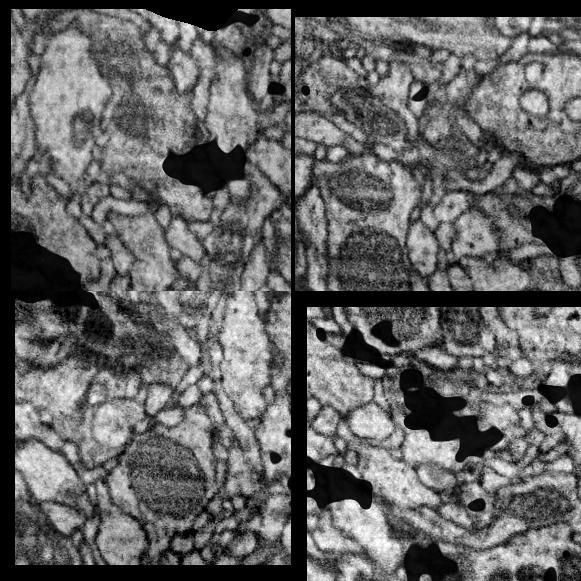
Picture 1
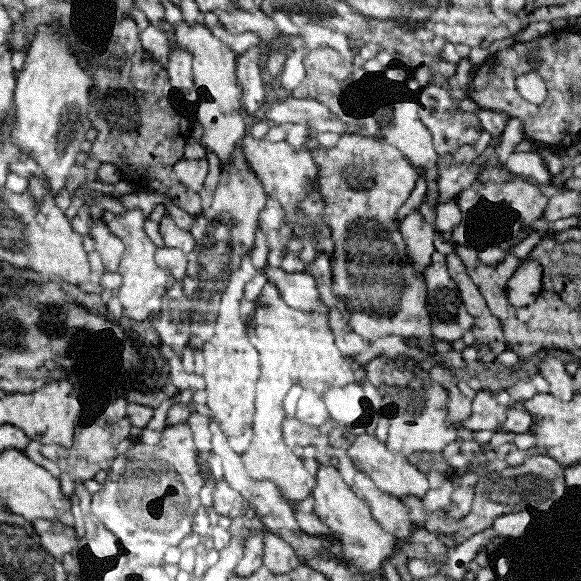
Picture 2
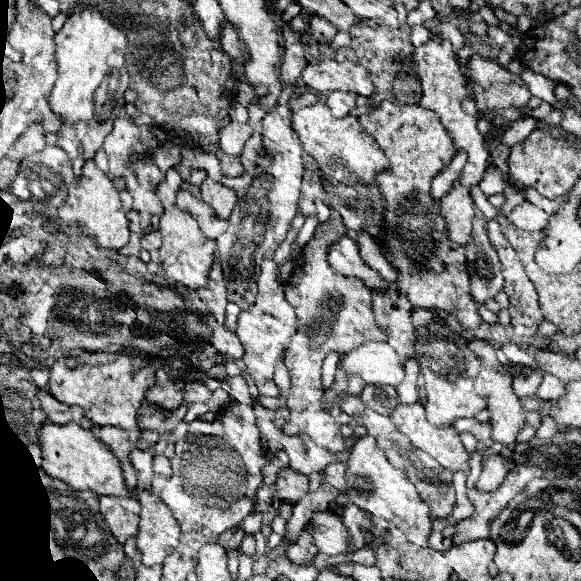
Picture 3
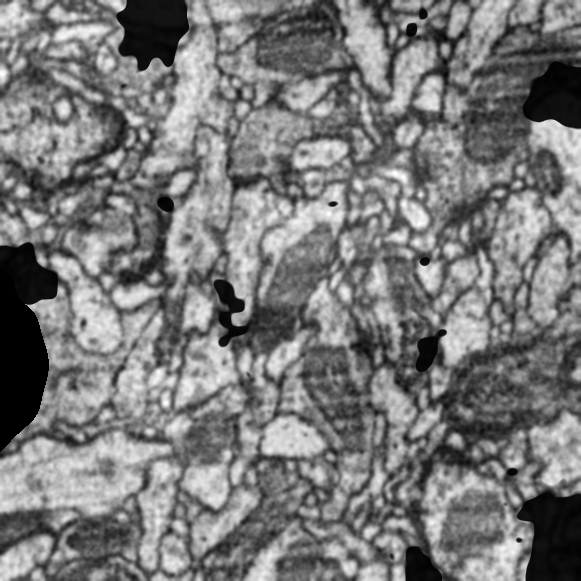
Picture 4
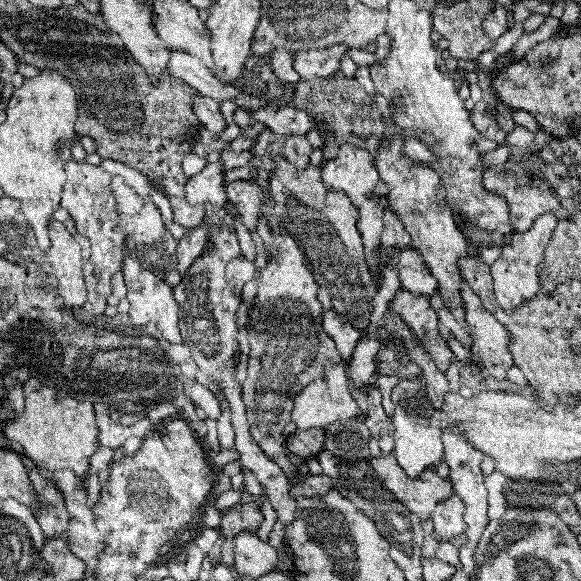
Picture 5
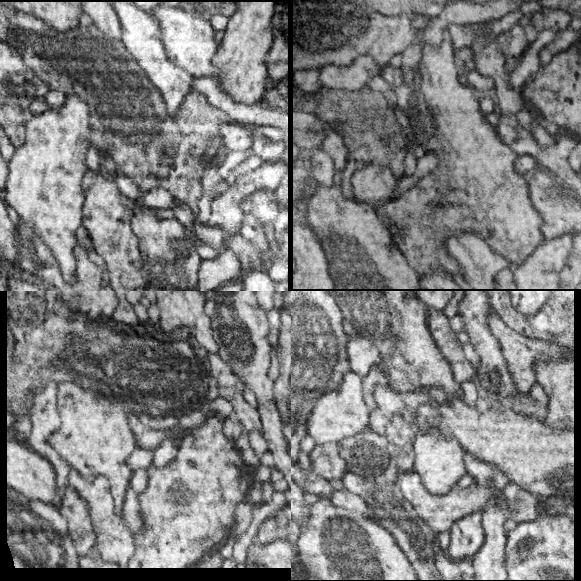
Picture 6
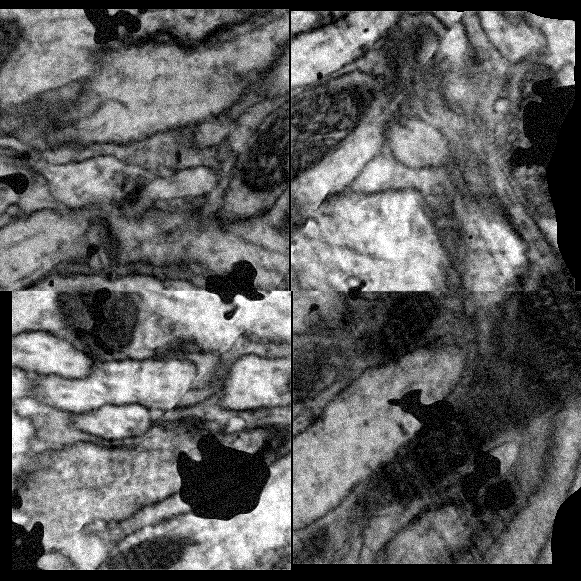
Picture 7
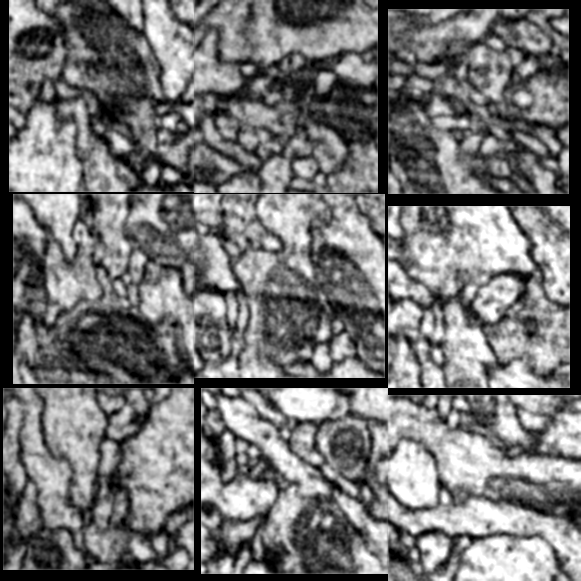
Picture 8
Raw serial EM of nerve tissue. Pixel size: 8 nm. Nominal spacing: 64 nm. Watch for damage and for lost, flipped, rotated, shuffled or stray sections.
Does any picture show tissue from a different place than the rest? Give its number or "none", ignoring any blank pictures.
7

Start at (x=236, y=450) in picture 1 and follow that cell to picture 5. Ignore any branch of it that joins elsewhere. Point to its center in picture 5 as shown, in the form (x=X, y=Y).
(x=243, y=517)

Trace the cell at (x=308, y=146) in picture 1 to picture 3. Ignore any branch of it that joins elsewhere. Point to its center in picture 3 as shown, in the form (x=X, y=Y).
(x=341, y=103)

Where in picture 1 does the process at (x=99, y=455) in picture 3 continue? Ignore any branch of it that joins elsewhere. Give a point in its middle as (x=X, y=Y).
(x=50, y=477)

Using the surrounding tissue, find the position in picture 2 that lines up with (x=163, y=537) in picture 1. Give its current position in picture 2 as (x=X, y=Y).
(x=148, y=554)

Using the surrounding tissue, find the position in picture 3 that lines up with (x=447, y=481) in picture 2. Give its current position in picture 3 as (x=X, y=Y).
(x=483, y=445)

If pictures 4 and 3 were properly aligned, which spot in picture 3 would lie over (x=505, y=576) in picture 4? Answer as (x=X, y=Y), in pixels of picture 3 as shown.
(x=182, y=525)

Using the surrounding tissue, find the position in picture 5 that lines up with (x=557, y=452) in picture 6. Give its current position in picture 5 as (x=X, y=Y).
(x=538, y=443)

